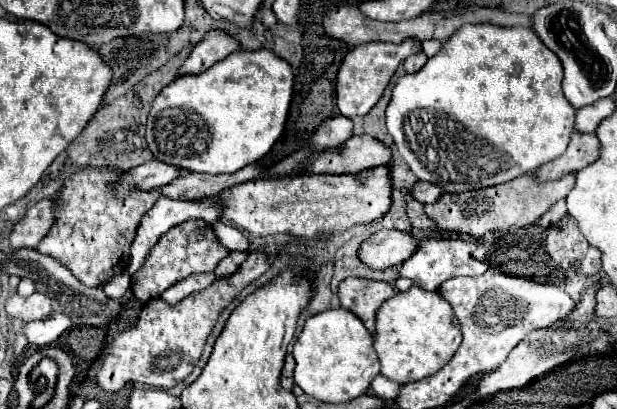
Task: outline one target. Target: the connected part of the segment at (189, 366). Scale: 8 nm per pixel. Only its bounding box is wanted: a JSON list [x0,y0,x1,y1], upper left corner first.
[97,250,267,392]

